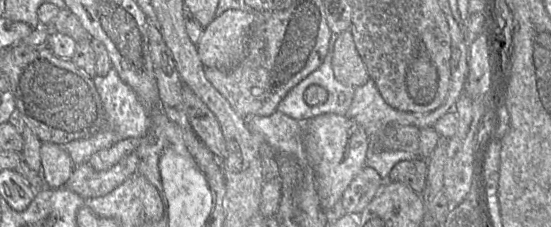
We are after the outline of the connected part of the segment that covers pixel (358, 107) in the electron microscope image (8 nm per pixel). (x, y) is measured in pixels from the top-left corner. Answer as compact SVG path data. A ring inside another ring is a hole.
M370 79L366 84L356 87L355 95L348 110L347 117L355 120L365 129L369 141L374 146L374 152L381 152L385 150L379 149L379 139L387 124L396 122L401 125L413 125L419 129L433 127L435 122L445 113L447 113L447 108L444 112L443 110L439 110L435 113L433 113L433 111L427 113L416 113L395 109L385 101L375 82Z

